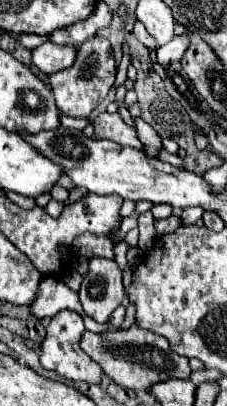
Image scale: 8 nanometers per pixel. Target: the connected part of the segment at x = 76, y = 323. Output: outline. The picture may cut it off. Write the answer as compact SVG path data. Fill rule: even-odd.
M70 309L58 311L46 329L46 339L40 347L40 363L44 369L54 371L68 381L86 381L92 385L102 385L104 383L104 371L100 371L100 367L78 347L80 335L84 331L86 331L86 327L84 327L84 319L80 313L70 311Z

